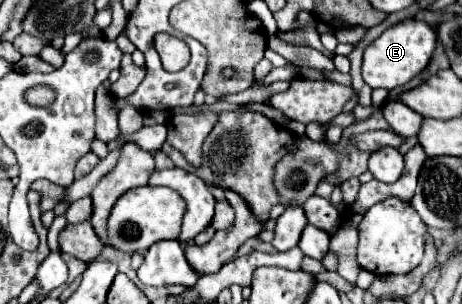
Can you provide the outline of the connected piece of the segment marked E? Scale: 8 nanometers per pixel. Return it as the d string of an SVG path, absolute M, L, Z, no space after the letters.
M406 18L390 28L386 28L366 50L364 50L364 64L362 64L362 78L370 88L386 88L392 90L396 86L404 86L416 74L420 74L434 52L436 34L434 30L416 18Z

